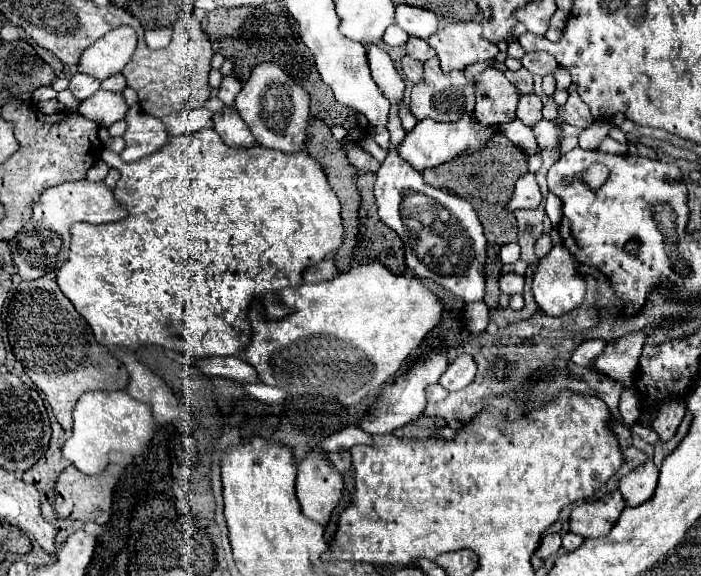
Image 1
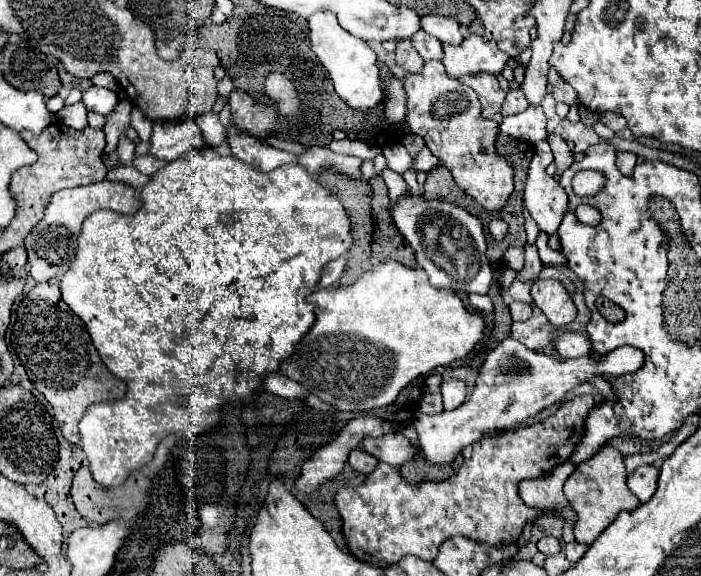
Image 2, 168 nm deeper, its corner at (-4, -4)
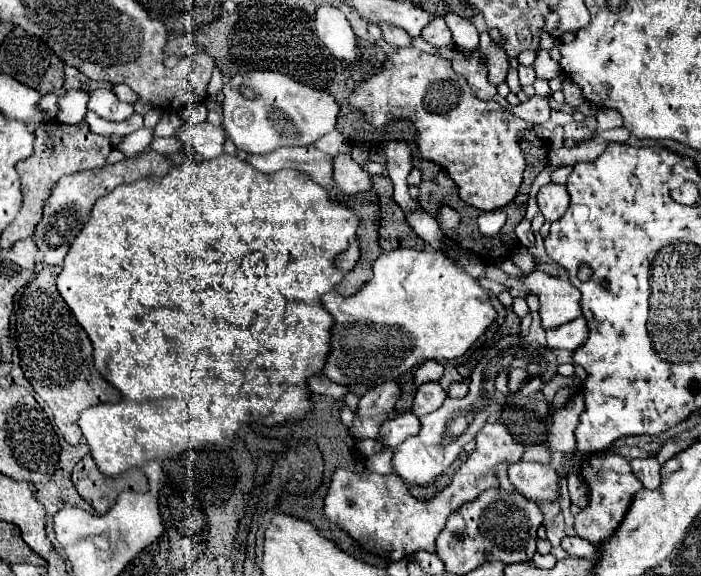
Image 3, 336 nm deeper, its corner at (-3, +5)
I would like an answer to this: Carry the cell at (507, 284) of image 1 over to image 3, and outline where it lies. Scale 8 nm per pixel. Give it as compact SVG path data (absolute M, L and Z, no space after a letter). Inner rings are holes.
M522 220L518 226L516 226L516 236L520 240L522 246L532 246L534 244L534 232L530 228L530 220Z

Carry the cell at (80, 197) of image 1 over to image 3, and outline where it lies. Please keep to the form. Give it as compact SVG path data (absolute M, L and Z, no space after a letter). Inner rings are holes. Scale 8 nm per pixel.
M148 150L148 152L140 154L138 158L124 158L122 162L106 164L104 168L84 170L84 172L78 172L78 174L62 176L58 180L56 188L52 190L52 194L50 194L46 206L44 206L44 216L42 216L42 220L36 226L36 232L32 236L32 240L40 248L42 262L48 264L48 266L62 264L64 256L70 250L70 244L74 242L74 238L78 236L82 226L88 222L90 210L92 210L92 206L96 204L98 198L110 194L120 184L136 182L136 180L148 178L148 176L164 176L172 168L172 162L168 162L168 160L170 160L168 156L158 154L156 150Z

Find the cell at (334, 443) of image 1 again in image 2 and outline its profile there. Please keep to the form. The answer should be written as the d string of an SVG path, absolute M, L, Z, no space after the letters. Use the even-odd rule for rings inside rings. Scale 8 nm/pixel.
M399 431L381 437L365 437L361 449L393 467L401 467L407 459L413 457L413 445Z

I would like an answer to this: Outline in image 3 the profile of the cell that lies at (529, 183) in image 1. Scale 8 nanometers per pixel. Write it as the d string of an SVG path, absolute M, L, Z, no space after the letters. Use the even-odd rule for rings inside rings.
M550 182L548 186L544 186L538 192L538 206L540 206L542 216L548 222L554 222L554 220L562 218L564 212L568 210L568 204L570 204L570 196L566 192L566 186Z

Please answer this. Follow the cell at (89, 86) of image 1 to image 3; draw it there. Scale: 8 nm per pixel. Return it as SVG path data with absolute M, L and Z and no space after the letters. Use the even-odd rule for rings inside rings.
M98 88L98 90L90 92L88 108L92 112L96 112L100 118L112 120L112 122L124 122L128 116L134 114L132 104L118 100L118 96L112 90L106 90L106 88Z

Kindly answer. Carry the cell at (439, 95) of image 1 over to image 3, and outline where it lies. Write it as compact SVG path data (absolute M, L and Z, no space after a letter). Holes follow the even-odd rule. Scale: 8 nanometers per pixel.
M400 48L384 60L380 72L370 74L368 80L354 86L354 92L348 100L366 116L366 122L370 122L374 128L382 128L392 120L410 120L416 128L416 144L422 158L432 160L444 168L444 172L456 182L460 198L466 204L488 212L500 210L514 200L522 184L522 172L526 168L520 140L524 132L532 130L532 124L514 116L494 100L484 102L472 96L468 82L464 80L464 76L454 72L450 60L436 58L416 48Z

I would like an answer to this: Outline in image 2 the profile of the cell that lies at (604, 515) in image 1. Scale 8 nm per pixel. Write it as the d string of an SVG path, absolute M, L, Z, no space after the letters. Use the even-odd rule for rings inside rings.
M611 445L601 447L599 453L575 467L573 475L565 481L565 497L571 509L577 513L575 541L585 545L591 545L599 537L599 533L615 521L621 511L633 511L641 505L627 487L627 471L623 465L623 457Z

